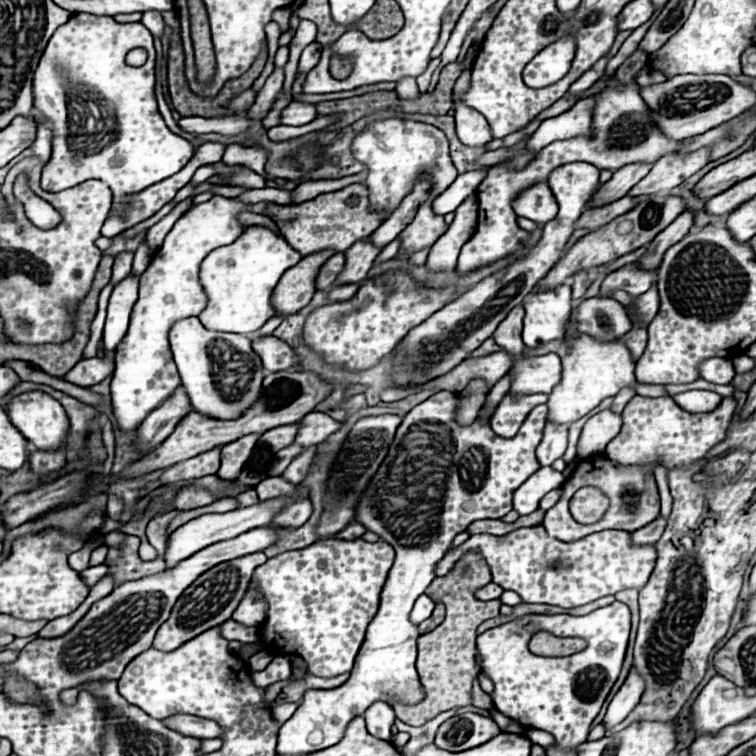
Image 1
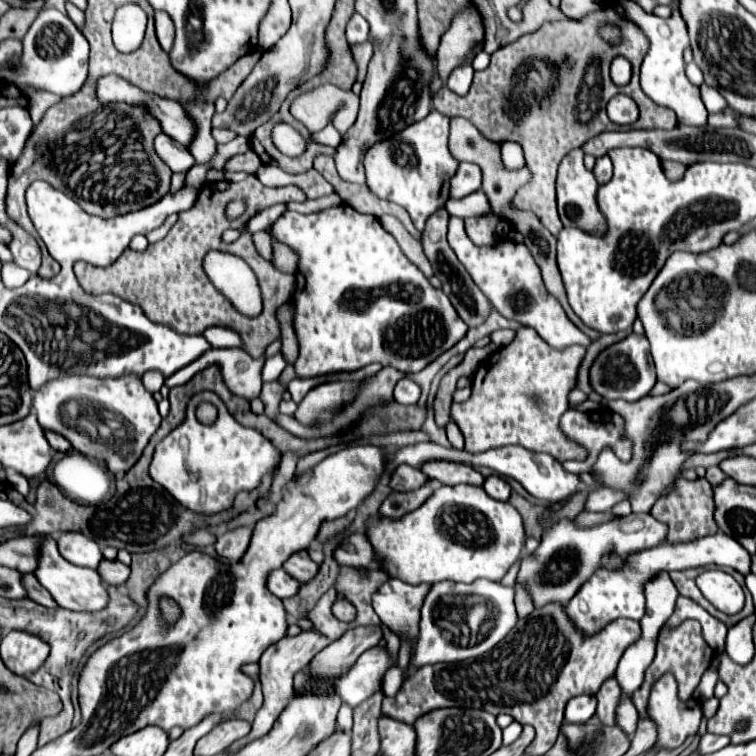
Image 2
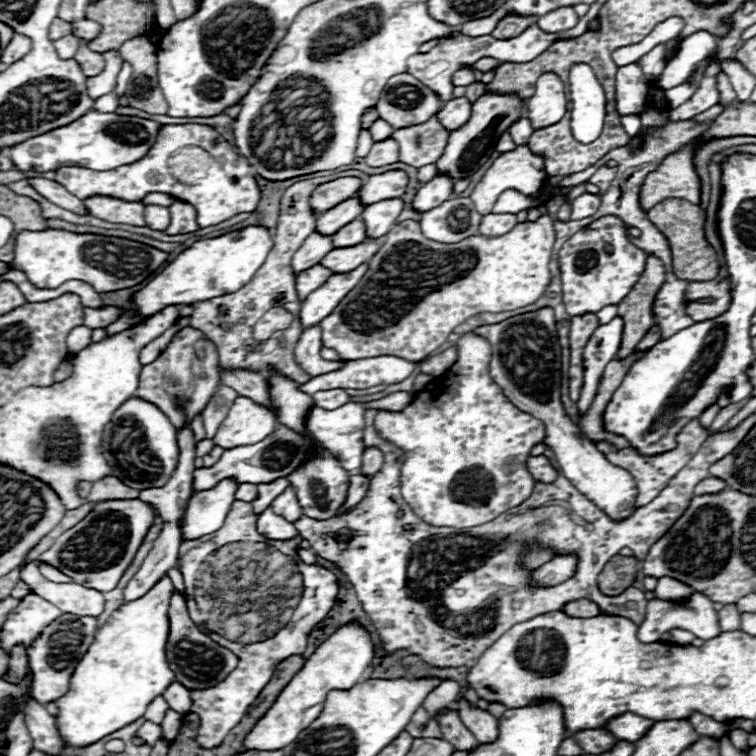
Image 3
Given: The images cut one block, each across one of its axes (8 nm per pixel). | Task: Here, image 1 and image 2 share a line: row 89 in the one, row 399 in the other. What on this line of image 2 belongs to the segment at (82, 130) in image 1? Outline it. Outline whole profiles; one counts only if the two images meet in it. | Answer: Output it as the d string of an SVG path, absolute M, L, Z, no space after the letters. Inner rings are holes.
M68 374L56 378L34 392L34 410L44 430L64 436L72 448L84 456L104 460L112 474L126 472L136 464L150 436L162 422L156 400L144 390L142 378L136 374L118 378Z

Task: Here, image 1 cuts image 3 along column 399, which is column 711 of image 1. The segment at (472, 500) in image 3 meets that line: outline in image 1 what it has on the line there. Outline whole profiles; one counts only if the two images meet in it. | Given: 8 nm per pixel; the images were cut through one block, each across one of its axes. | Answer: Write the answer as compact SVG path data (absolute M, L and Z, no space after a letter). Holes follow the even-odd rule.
M634 396L622 412L624 426L620 434L606 446L606 456L610 452L608 458L620 464L646 464L660 460L660 464L666 468L688 466L692 462L702 460L704 454L714 444L724 440L734 410L736 410L734 398L724 398L720 406L712 412L690 414L682 410L670 396L660 398Z

